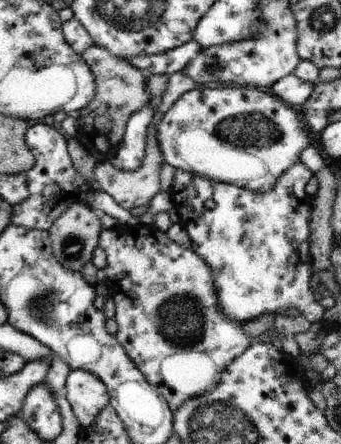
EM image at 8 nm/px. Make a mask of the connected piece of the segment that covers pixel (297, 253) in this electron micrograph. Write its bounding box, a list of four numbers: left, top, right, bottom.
[171,161,325,323]

